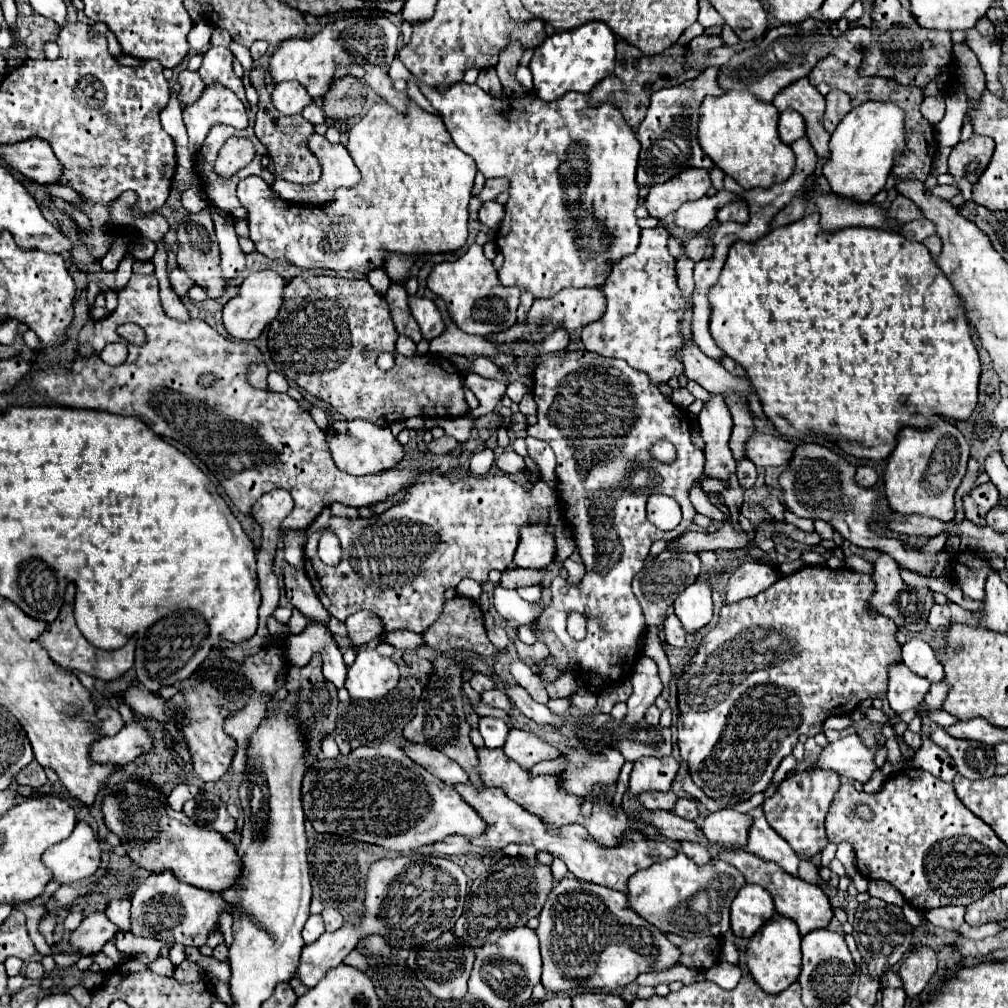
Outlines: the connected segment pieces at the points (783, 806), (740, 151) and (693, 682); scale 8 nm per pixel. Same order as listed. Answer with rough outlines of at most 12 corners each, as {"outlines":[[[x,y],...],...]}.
{"outlines":[[[798,772],[762,804],[800,858],[828,844],[824,818],[840,778]],[[750,92],[706,96],[698,142],[742,188],[786,180],[778,110]],[[804,566],[724,606],[678,680],[690,776],[764,792],[884,700],[872,578]]]}

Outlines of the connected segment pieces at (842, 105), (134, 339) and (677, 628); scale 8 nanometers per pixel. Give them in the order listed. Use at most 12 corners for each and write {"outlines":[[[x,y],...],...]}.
{"outlines":[[[832,88],[826,96],[824,128],[834,132],[852,110],[848,94]],[[138,324],[116,328],[126,342],[146,344],[146,332]],[[674,614],[664,622],[670,646],[684,646],[686,632]]]}

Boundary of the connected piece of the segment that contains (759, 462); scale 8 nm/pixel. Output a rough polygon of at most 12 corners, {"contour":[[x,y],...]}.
{"contour":[[754,428],[746,456],[756,468],[782,466],[794,444]]}

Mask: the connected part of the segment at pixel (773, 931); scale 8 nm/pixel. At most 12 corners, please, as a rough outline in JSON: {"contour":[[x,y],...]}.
{"contour":[[774,916],[744,950],[744,966],[768,994],[800,974],[800,932]]}

